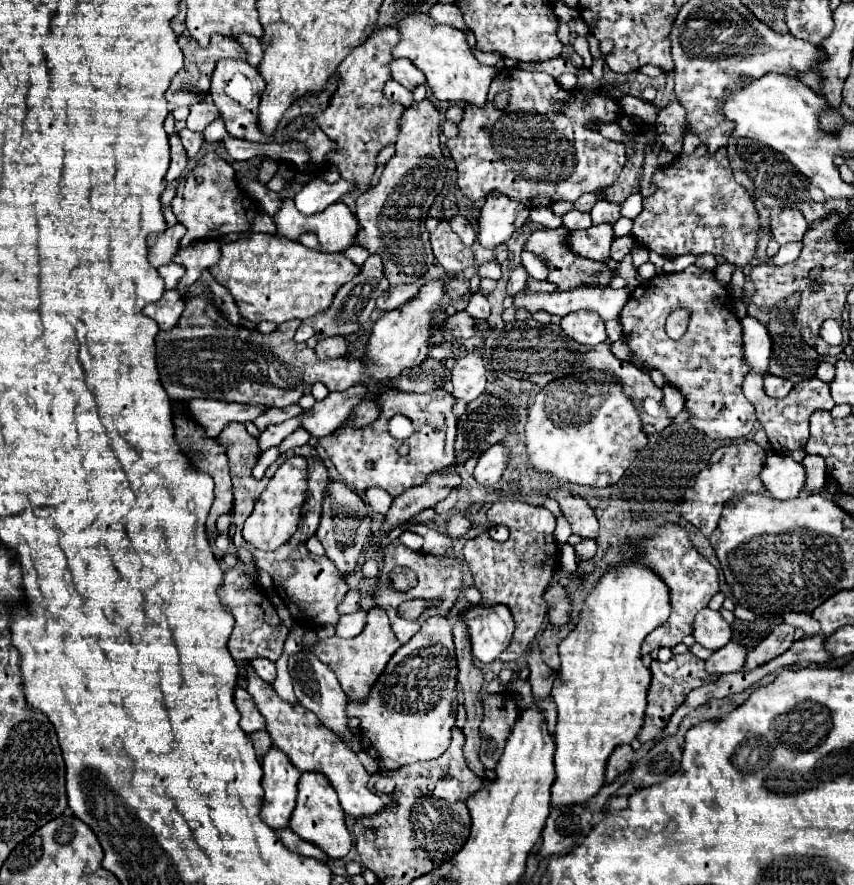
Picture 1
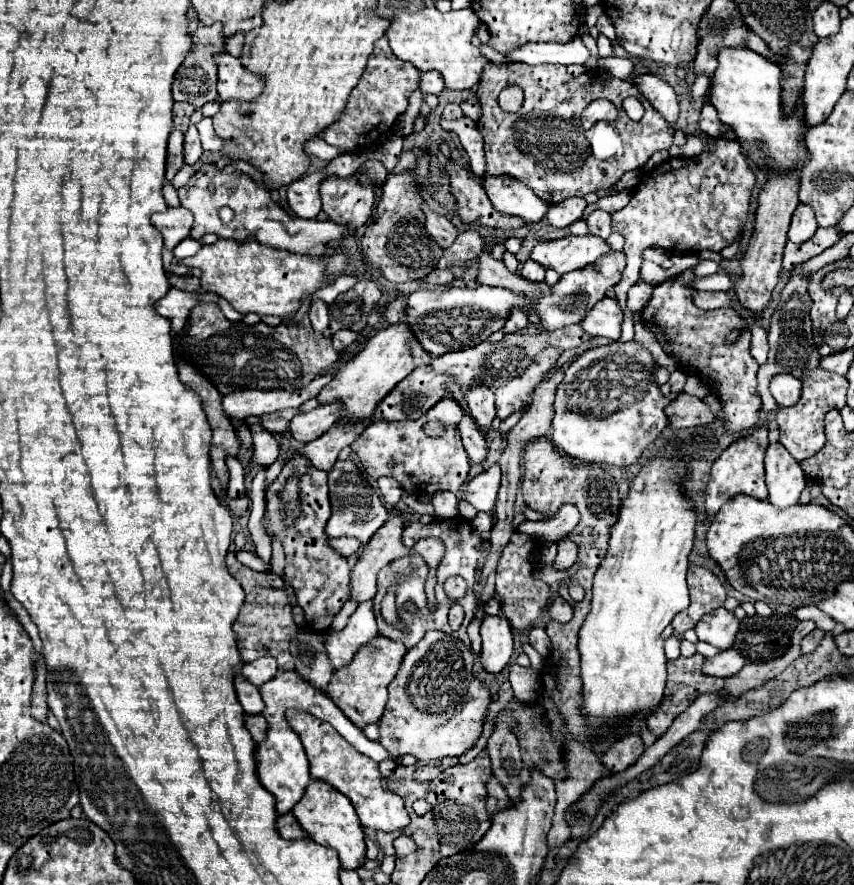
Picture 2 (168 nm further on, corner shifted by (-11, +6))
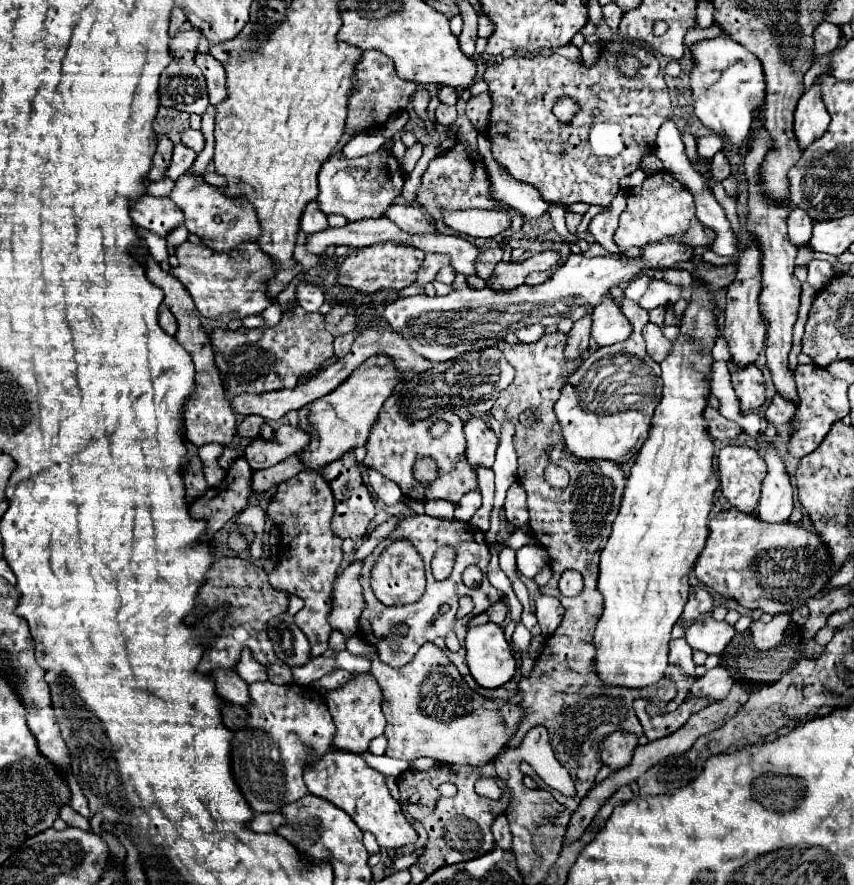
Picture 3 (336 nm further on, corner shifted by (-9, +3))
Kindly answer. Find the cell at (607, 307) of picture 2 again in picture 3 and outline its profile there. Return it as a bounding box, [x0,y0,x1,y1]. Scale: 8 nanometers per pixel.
[592,298,632,346]

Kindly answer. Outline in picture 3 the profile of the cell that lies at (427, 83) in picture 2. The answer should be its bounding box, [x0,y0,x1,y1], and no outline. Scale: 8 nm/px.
[434,86,458,104]

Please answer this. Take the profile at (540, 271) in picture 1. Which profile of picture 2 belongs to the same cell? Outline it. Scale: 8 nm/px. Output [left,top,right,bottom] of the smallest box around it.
[532,235,610,275]

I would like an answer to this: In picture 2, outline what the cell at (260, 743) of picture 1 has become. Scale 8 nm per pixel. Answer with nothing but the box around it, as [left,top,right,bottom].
[244,713,266,743]

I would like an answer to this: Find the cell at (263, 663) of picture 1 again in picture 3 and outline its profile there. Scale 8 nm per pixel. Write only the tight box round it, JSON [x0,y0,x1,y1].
[236,650,268,684]

